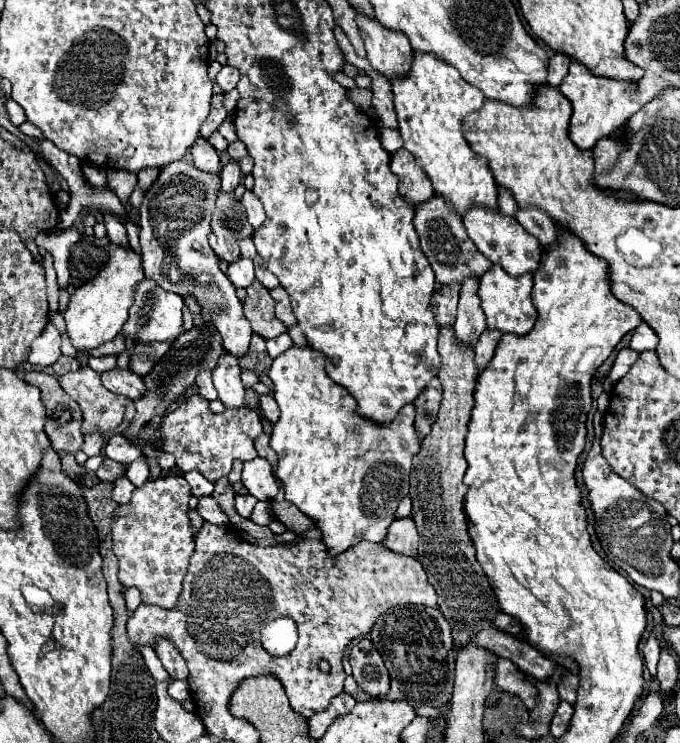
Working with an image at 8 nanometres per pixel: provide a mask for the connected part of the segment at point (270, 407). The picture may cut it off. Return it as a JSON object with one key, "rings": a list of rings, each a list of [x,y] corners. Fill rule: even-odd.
{"rings":[[[261,395],[259,397],[259,407],[261,407],[261,411],[263,411],[263,415],[265,415],[265,419],[269,423],[277,423],[279,407],[277,407],[277,403],[275,403],[275,399],[271,395]]]}

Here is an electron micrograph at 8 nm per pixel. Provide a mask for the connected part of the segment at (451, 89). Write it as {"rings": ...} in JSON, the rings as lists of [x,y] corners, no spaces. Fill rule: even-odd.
{"rings":[[[415,51],[413,65],[405,79],[391,83],[395,95],[395,113],[405,149],[415,157],[433,183],[435,195],[441,195],[459,217],[475,205],[497,209],[497,183],[487,167],[487,159],[475,155],[463,139],[463,117],[479,111],[485,95],[479,87],[467,83],[459,71],[433,55]]]}

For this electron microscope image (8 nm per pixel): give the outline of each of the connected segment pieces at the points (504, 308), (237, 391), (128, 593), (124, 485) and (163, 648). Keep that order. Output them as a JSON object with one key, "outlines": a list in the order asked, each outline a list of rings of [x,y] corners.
{"outlines":[[[[493,265],[491,271],[481,277],[481,283],[479,283],[479,299],[481,299],[481,309],[485,311],[485,317],[487,317],[487,327],[497,329],[501,333],[527,335],[533,329],[537,319],[537,311],[531,303],[531,289],[533,289],[531,275],[511,277],[511,275],[505,275],[501,267]]],[[[229,351],[221,353],[221,361],[217,363],[217,369],[213,369],[213,383],[219,391],[219,399],[225,403],[225,407],[245,407],[243,393],[245,387],[241,385],[241,369],[237,365],[237,359],[229,355]]],[[[127,587],[127,589],[125,589],[125,601],[127,601],[127,609],[129,609],[129,611],[135,611],[135,609],[141,605],[139,589],[135,589],[135,587]]],[[[121,477],[113,483],[113,499],[117,503],[129,503],[134,489],[133,483],[127,477]]],[[[155,639],[155,653],[161,659],[163,667],[167,669],[167,673],[171,675],[171,679],[187,679],[187,663],[183,659],[183,655],[177,651],[177,647],[173,647],[173,643],[169,643],[169,639]]]]}

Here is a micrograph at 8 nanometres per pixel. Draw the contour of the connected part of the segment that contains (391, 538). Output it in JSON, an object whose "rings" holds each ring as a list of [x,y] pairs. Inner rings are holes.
{"rings":[[[405,517],[405,519],[393,521],[389,525],[389,531],[387,531],[387,537],[385,537],[383,545],[389,551],[415,557],[417,555],[417,545],[419,545],[419,535],[417,535],[417,527],[415,527],[413,519]]]}

